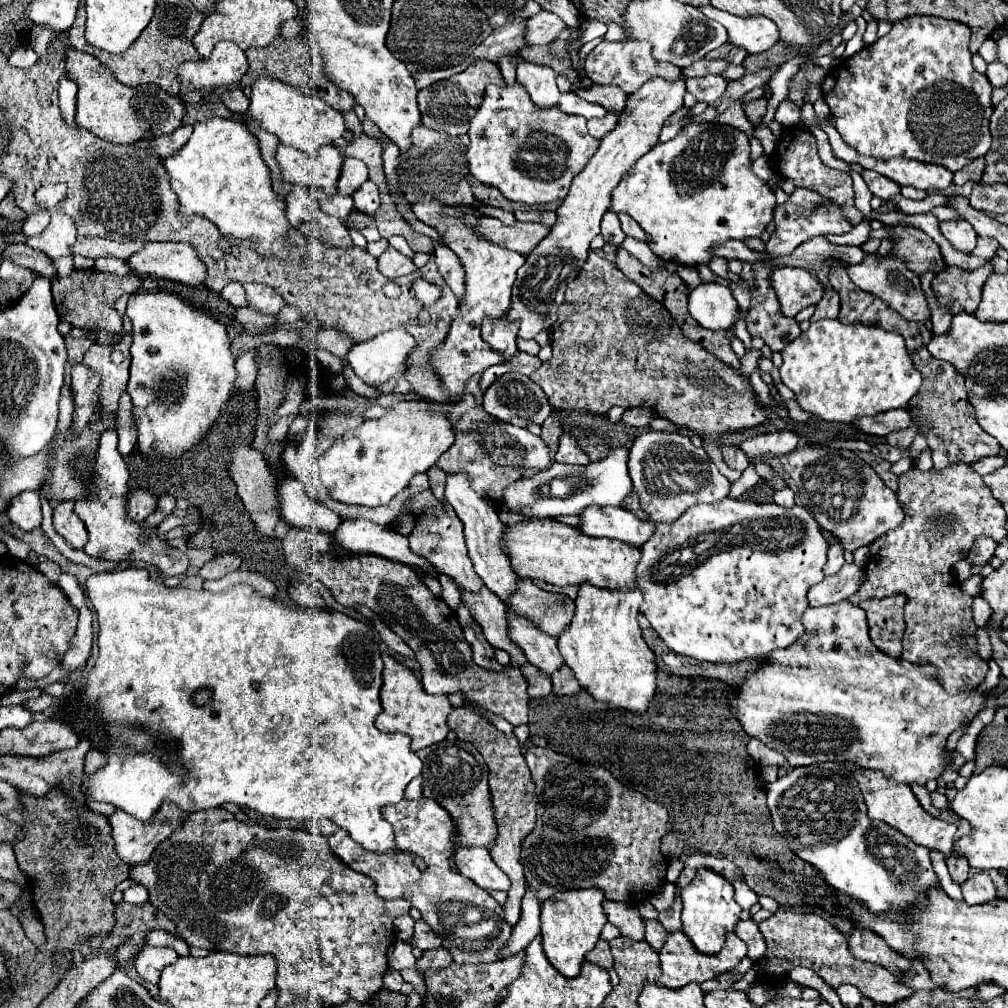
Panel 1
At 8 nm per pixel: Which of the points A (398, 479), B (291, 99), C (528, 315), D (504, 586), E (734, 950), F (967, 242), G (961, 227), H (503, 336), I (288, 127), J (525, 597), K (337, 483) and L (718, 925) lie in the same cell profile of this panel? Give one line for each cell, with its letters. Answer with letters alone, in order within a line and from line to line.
A K
B I
C
D
E
F G
H
J
L

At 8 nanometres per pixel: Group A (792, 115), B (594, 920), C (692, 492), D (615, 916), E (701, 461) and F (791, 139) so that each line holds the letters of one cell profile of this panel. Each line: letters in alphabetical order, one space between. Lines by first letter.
A
B
C E
D
F

